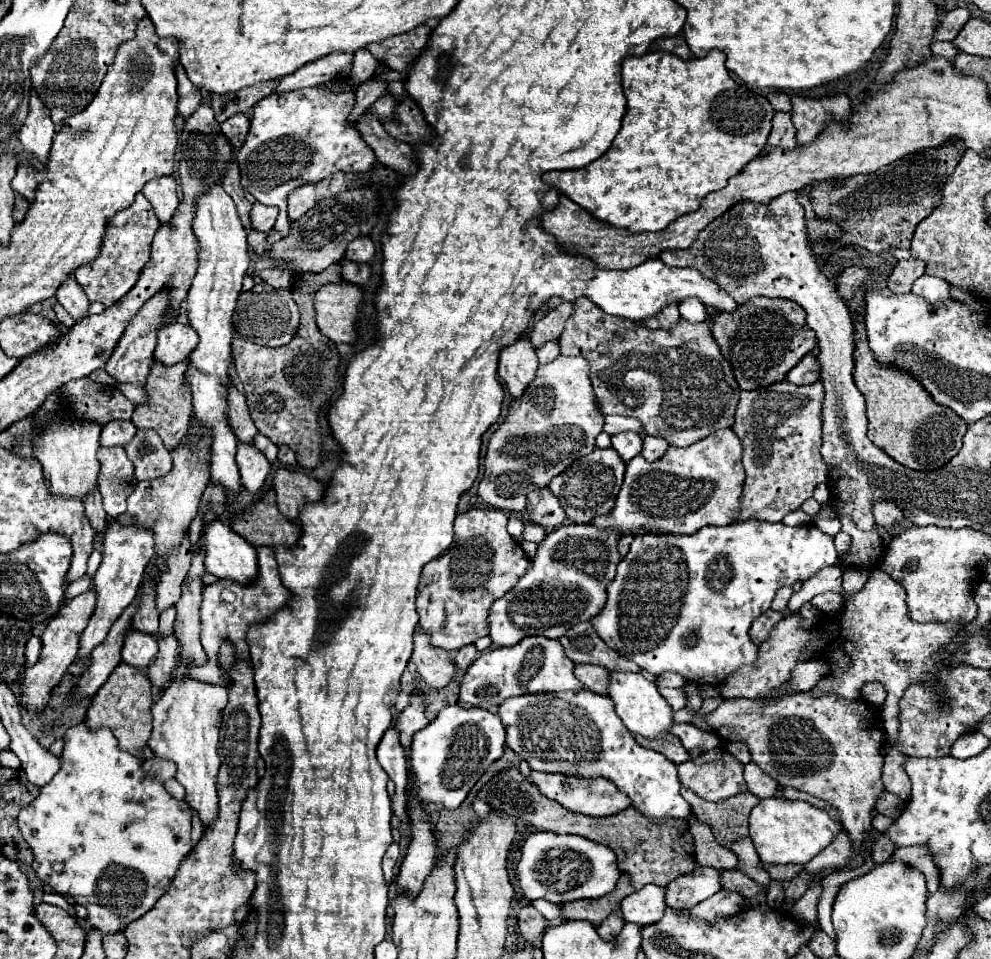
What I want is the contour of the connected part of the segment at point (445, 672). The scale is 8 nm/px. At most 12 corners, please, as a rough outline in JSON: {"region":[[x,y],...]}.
{"region":[[414,631],[412,661],[430,687],[446,687],[454,669],[452,653]]}

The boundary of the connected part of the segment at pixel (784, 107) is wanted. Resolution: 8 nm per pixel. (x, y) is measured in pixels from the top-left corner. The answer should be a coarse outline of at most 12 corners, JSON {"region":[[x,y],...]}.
{"region":[[772,91],[768,101],[776,111],[790,113],[792,103],[784,91]]}

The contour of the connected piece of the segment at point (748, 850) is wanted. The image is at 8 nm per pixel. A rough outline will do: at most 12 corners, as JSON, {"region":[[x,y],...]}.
{"region":[[752,839],[732,843],[738,871],[768,885],[770,875],[752,845]]}

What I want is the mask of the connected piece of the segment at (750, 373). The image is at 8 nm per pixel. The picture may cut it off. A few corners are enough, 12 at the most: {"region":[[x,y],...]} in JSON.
{"region":[[752,297],[712,335],[740,389],[784,381],[816,347],[806,311]]}

